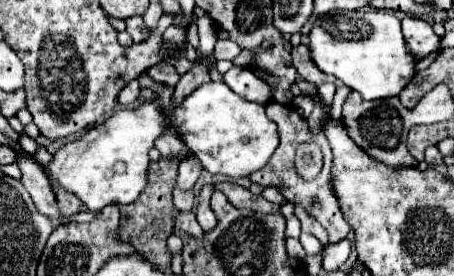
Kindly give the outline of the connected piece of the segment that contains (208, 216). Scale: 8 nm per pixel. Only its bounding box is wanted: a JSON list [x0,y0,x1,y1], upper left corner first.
[196,186,218,232]

